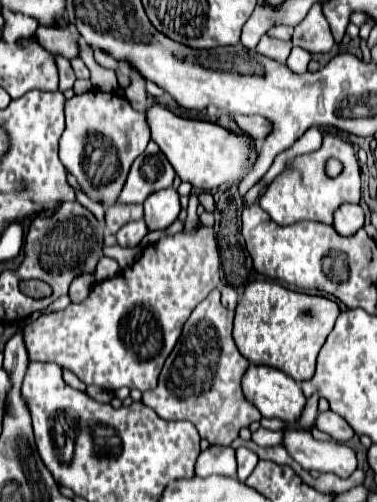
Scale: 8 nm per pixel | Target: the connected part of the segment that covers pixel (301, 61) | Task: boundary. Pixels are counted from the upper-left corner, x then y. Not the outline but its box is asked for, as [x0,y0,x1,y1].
[287,48,311,72]

